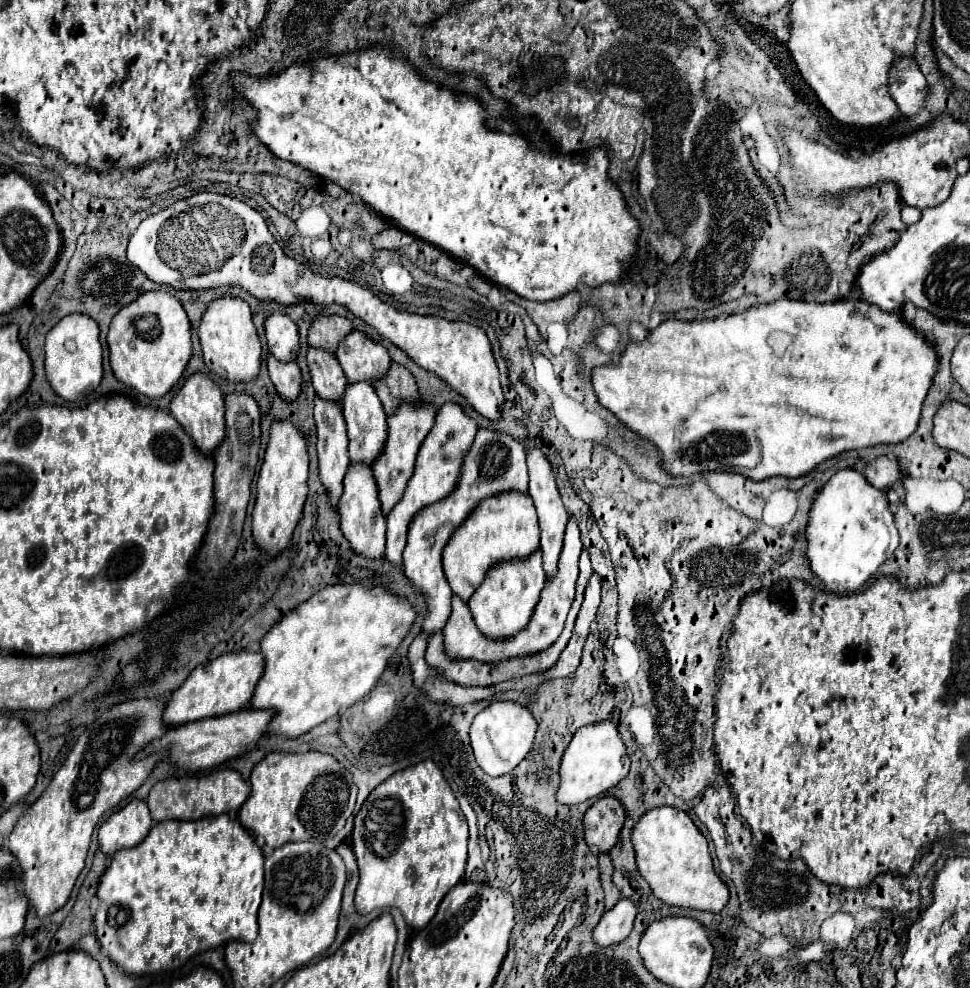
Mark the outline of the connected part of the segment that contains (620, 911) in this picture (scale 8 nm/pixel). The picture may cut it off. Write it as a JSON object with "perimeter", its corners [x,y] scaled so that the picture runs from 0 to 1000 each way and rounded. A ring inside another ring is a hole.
{"perimeter":[[[641,909],[631,921],[621,927],[616,937],[612,939],[612,953],[619,957],[631,957],[641,953],[652,943],[654,929],[656,917],[652,915],[652,911]]]}

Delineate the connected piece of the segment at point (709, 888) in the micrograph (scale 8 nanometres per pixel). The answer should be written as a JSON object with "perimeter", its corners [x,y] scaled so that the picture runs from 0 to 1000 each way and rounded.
{"perimeter":[[[682,816],[670,820],[654,836],[652,852],[656,860],[656,874],[660,887],[670,895],[674,907],[689,917],[744,923],[751,915],[751,899],[740,889],[730,862],[730,852],[715,836],[707,822],[699,818]]]}

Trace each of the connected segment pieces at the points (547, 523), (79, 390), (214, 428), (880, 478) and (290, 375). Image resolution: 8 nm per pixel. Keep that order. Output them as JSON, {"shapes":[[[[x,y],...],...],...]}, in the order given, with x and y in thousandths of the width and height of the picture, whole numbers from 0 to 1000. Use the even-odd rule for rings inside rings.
{"shapes":[[[[540,443],[540,455],[542,455],[542,470],[544,470],[544,482],[546,482],[544,498],[551,506],[555,528],[557,528],[557,553],[559,553],[559,563],[561,563],[561,577],[563,577],[563,583],[569,583],[573,581],[573,571],[579,557],[579,545],[581,545],[581,532],[586,528],[586,518],[577,506],[575,492],[573,492],[571,478],[565,464],[559,460],[557,453],[553,453],[553,449],[546,443]]],[[[70,318],[49,336],[45,348],[47,385],[66,405],[78,405],[80,401],[101,393],[105,385],[105,352],[101,338],[101,328],[87,318]]],[[[208,377],[194,381],[188,393],[184,395],[184,399],[177,403],[173,415],[175,415],[175,421],[181,423],[184,429],[194,437],[194,441],[198,441],[198,445],[208,457],[219,460],[219,455],[229,447],[231,443],[231,401],[216,381]]],[[[907,462],[893,474],[895,488],[901,494],[907,494],[911,498],[918,496],[928,486],[928,482],[930,482],[930,476],[928,476],[928,468],[924,464]]],[[[274,360],[274,368],[276,368],[278,385],[282,393],[287,395],[287,399],[293,405],[305,405],[309,399],[309,389],[311,389],[307,368],[303,364],[291,366],[291,364],[285,364],[282,360]]]]}

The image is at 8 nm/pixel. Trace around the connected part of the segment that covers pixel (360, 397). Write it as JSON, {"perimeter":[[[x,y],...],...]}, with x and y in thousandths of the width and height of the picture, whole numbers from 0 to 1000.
{"perimeter":[[[379,387],[371,389],[359,389],[355,401],[353,401],[353,417],[359,431],[359,445],[361,445],[361,466],[363,468],[375,468],[384,470],[388,462],[392,460],[396,445],[398,445],[398,417],[386,397],[386,393]]]}

